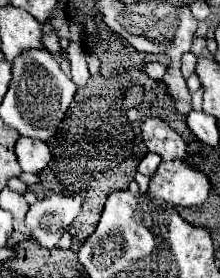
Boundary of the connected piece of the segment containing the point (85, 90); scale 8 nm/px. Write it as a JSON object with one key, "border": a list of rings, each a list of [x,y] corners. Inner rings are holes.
{"border":[[[103,31],[99,45],[109,49],[109,57],[103,57],[103,73],[91,77],[87,85],[75,93],[75,99],[67,109],[61,127],[47,141],[53,159],[39,173],[41,181],[29,187],[29,191],[33,191],[37,197],[49,197],[57,191],[81,195],[83,209],[69,225],[69,233],[73,235],[73,251],[77,251],[81,243],[95,231],[105,199],[113,191],[127,189],[135,179],[137,165],[145,157],[141,123],[147,117],[157,117],[157,109],[161,107],[175,107],[175,99],[169,95],[163,81],[153,81],[147,79],[145,73],[139,73],[139,63],[145,63],[147,55],[135,51],[115,31]]]}

